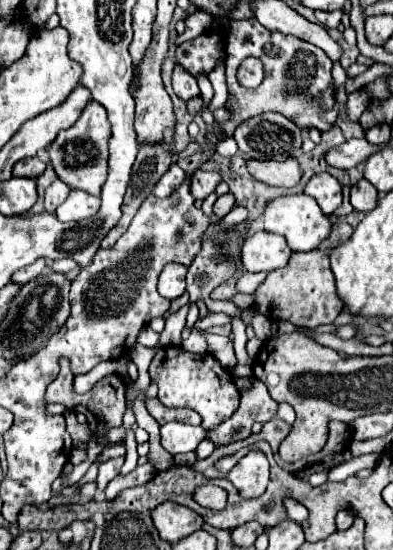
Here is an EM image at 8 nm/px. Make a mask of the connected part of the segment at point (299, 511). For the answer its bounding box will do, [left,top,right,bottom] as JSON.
[285,499,309,523]

